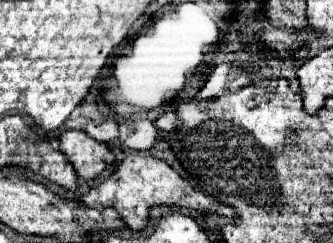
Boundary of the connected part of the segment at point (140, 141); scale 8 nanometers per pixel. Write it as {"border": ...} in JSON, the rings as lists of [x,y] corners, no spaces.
{"border":[[[123,119],[119,123],[119,141],[131,149],[151,149],[157,127],[149,119]]]}

